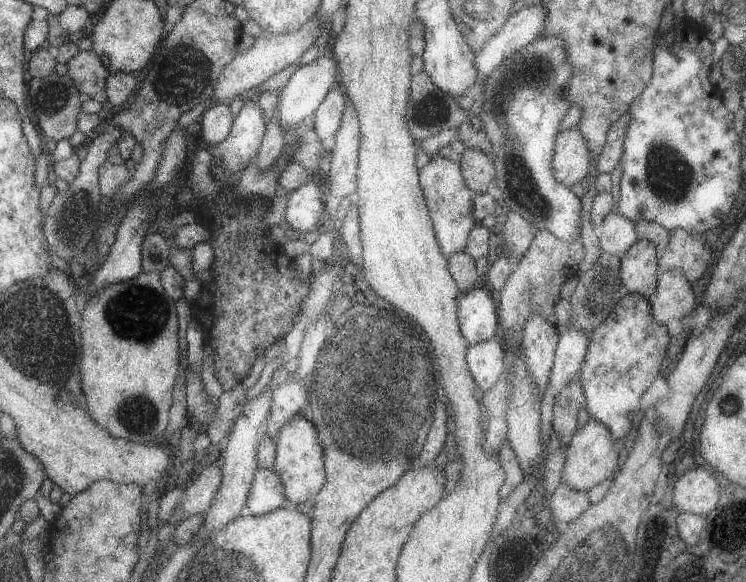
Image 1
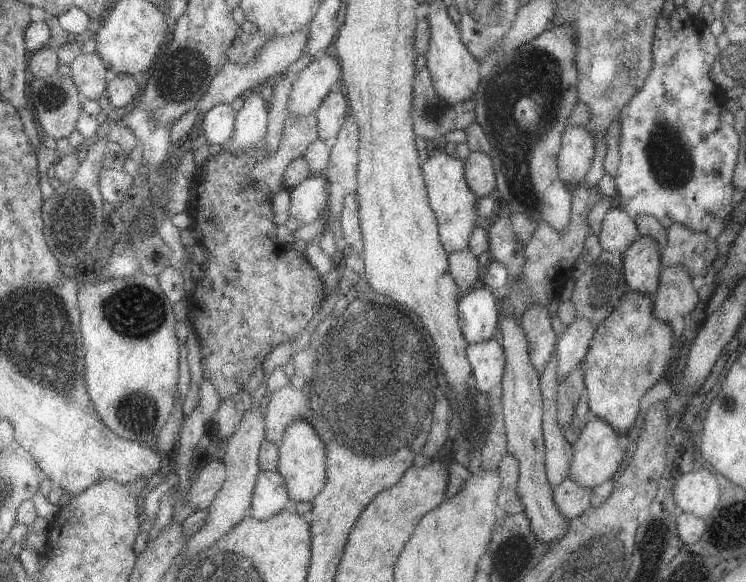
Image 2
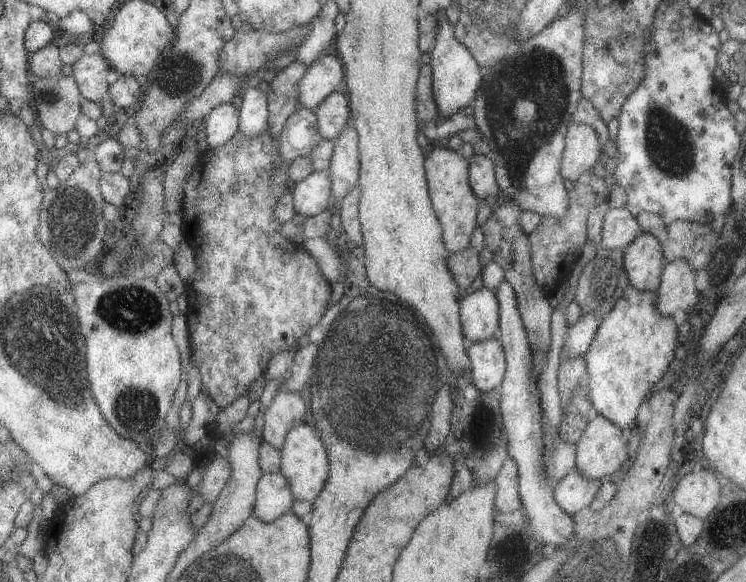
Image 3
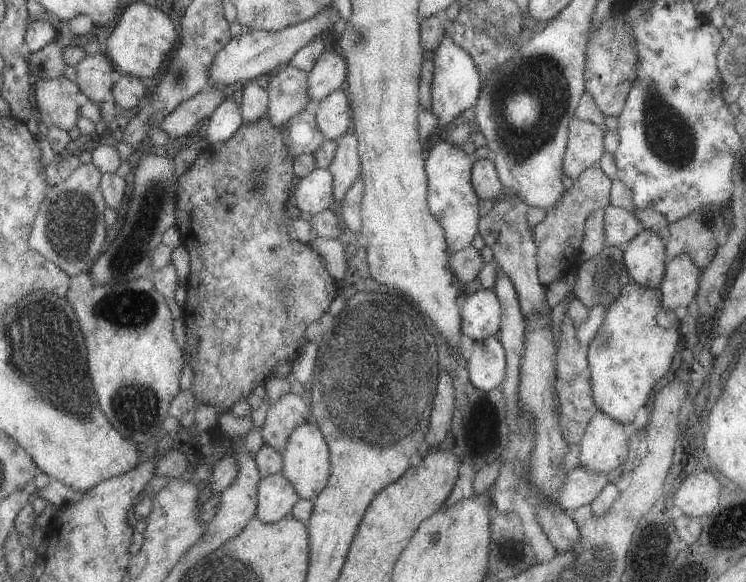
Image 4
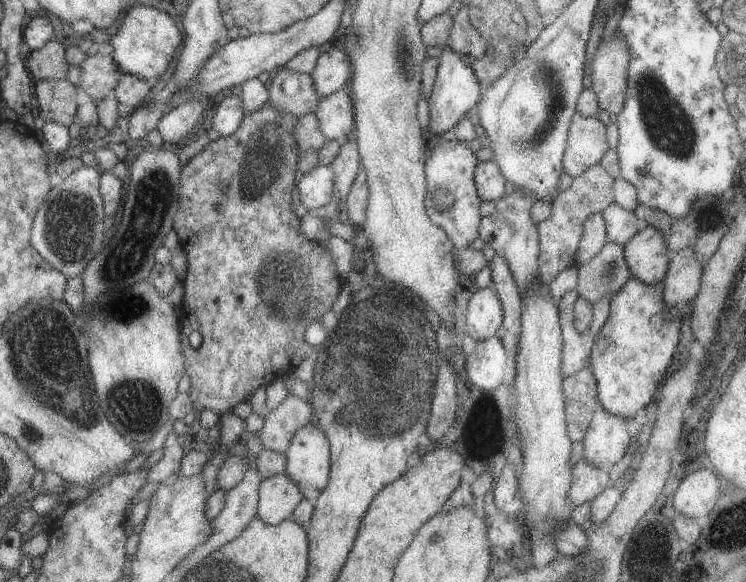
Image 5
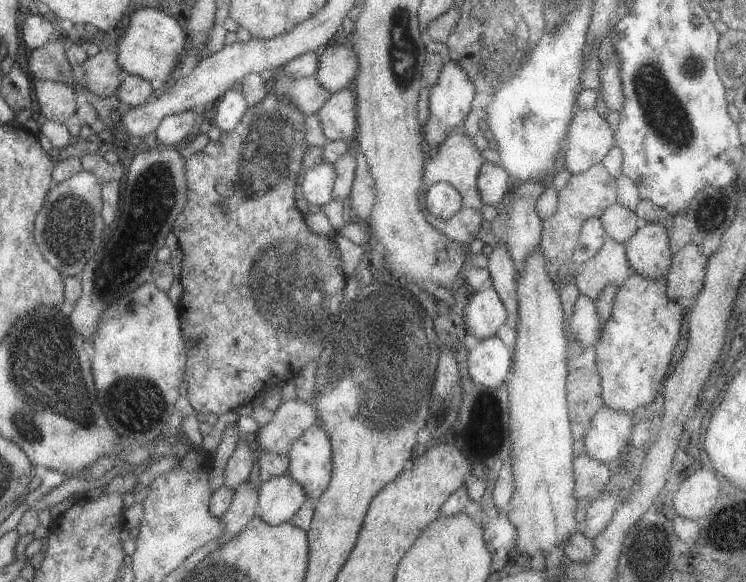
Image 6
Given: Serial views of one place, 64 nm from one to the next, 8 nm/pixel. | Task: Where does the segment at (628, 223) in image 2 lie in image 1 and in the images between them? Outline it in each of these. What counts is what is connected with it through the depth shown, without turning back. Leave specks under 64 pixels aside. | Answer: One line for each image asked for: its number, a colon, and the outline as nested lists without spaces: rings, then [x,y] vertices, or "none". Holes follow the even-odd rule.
1: [[[607,214],[597,226],[597,240],[603,254],[623,256],[625,250],[637,242],[635,224],[619,214]]]

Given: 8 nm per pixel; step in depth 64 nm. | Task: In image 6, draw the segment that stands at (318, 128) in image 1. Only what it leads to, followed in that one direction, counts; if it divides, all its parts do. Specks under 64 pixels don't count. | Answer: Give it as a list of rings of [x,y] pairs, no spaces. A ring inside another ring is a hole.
[[[351,88],[339,90],[319,108],[317,116],[327,142],[349,142],[353,144],[357,134],[357,100]]]

